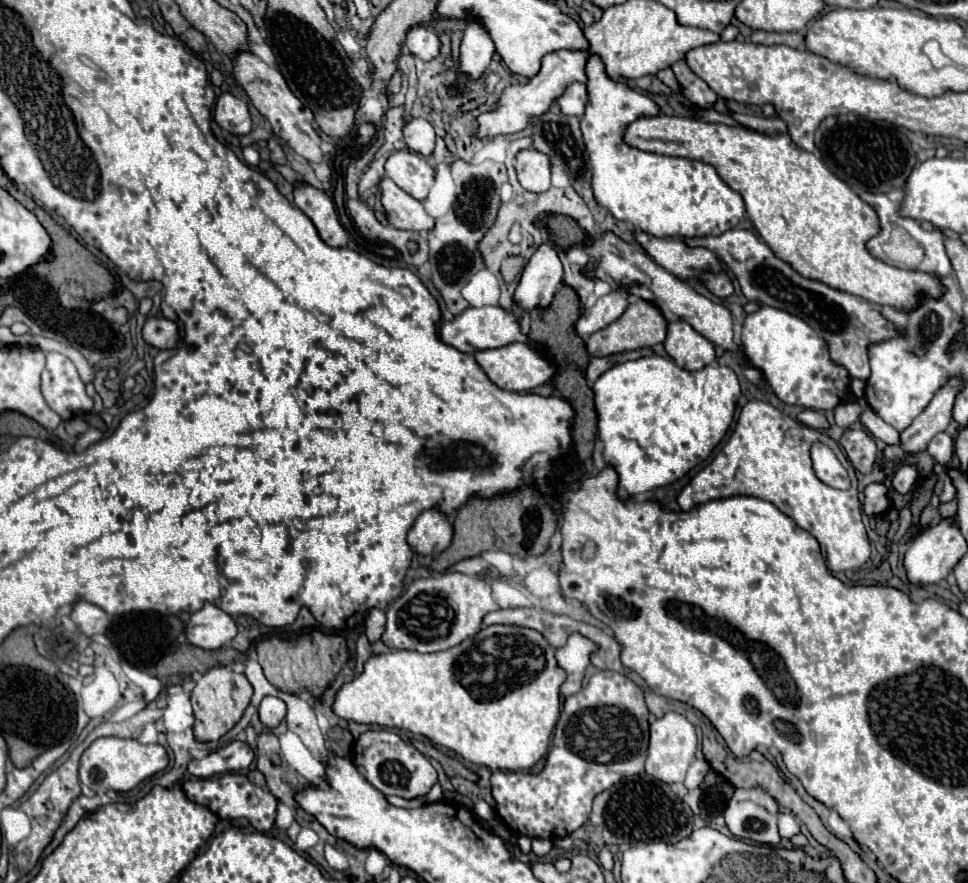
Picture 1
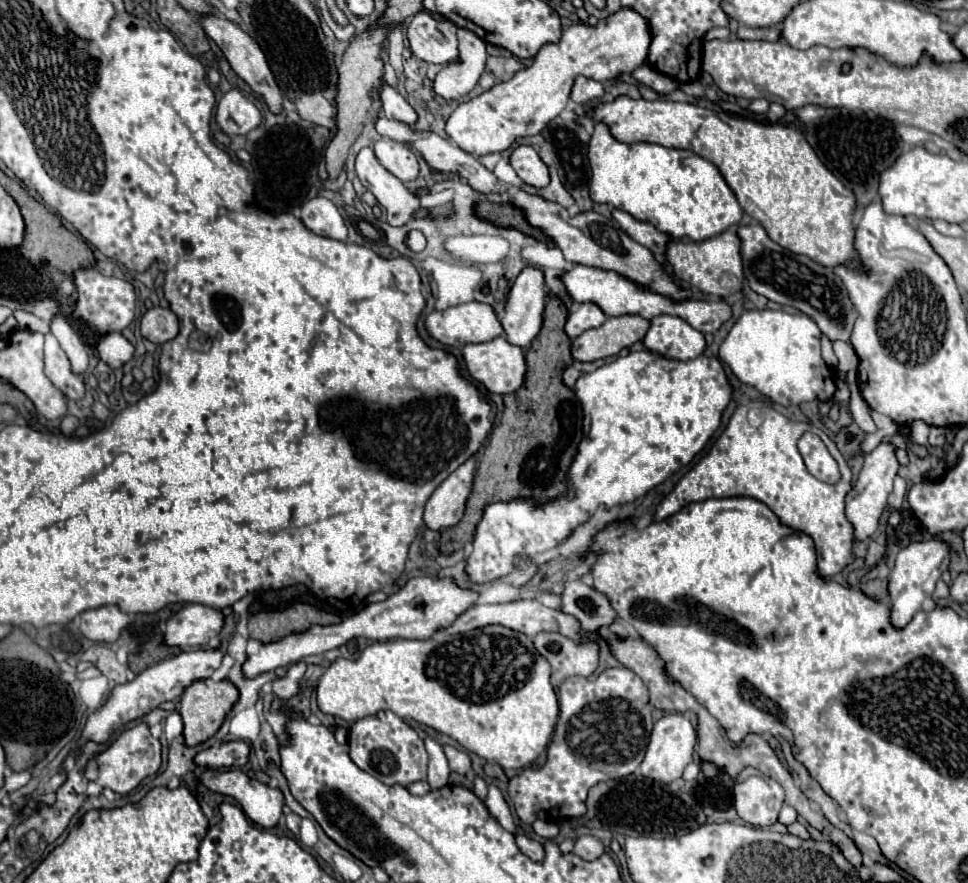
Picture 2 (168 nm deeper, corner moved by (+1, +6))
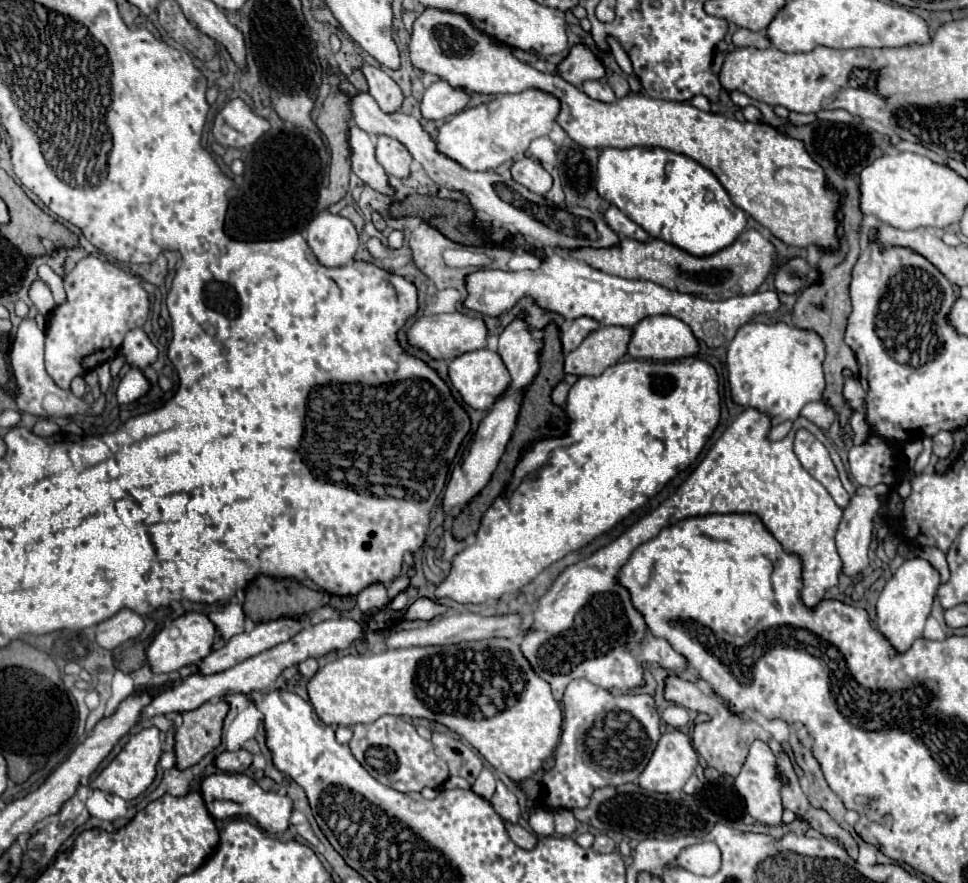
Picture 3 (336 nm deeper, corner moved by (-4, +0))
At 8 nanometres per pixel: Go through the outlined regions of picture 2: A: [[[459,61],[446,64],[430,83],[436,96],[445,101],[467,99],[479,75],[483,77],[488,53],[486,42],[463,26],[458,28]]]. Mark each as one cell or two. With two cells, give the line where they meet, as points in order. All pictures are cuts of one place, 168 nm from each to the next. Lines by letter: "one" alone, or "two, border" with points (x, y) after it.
A: one

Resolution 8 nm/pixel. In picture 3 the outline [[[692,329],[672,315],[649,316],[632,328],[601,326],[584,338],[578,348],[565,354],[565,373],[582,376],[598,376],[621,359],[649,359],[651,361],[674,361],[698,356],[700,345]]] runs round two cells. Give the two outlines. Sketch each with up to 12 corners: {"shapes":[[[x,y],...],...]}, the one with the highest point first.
{"shapes":[[[672,315],[632,327],[627,354],[674,361],[698,356],[692,329]],[[601,326],[565,354],[565,373],[598,376],[628,357],[632,328]]]}

